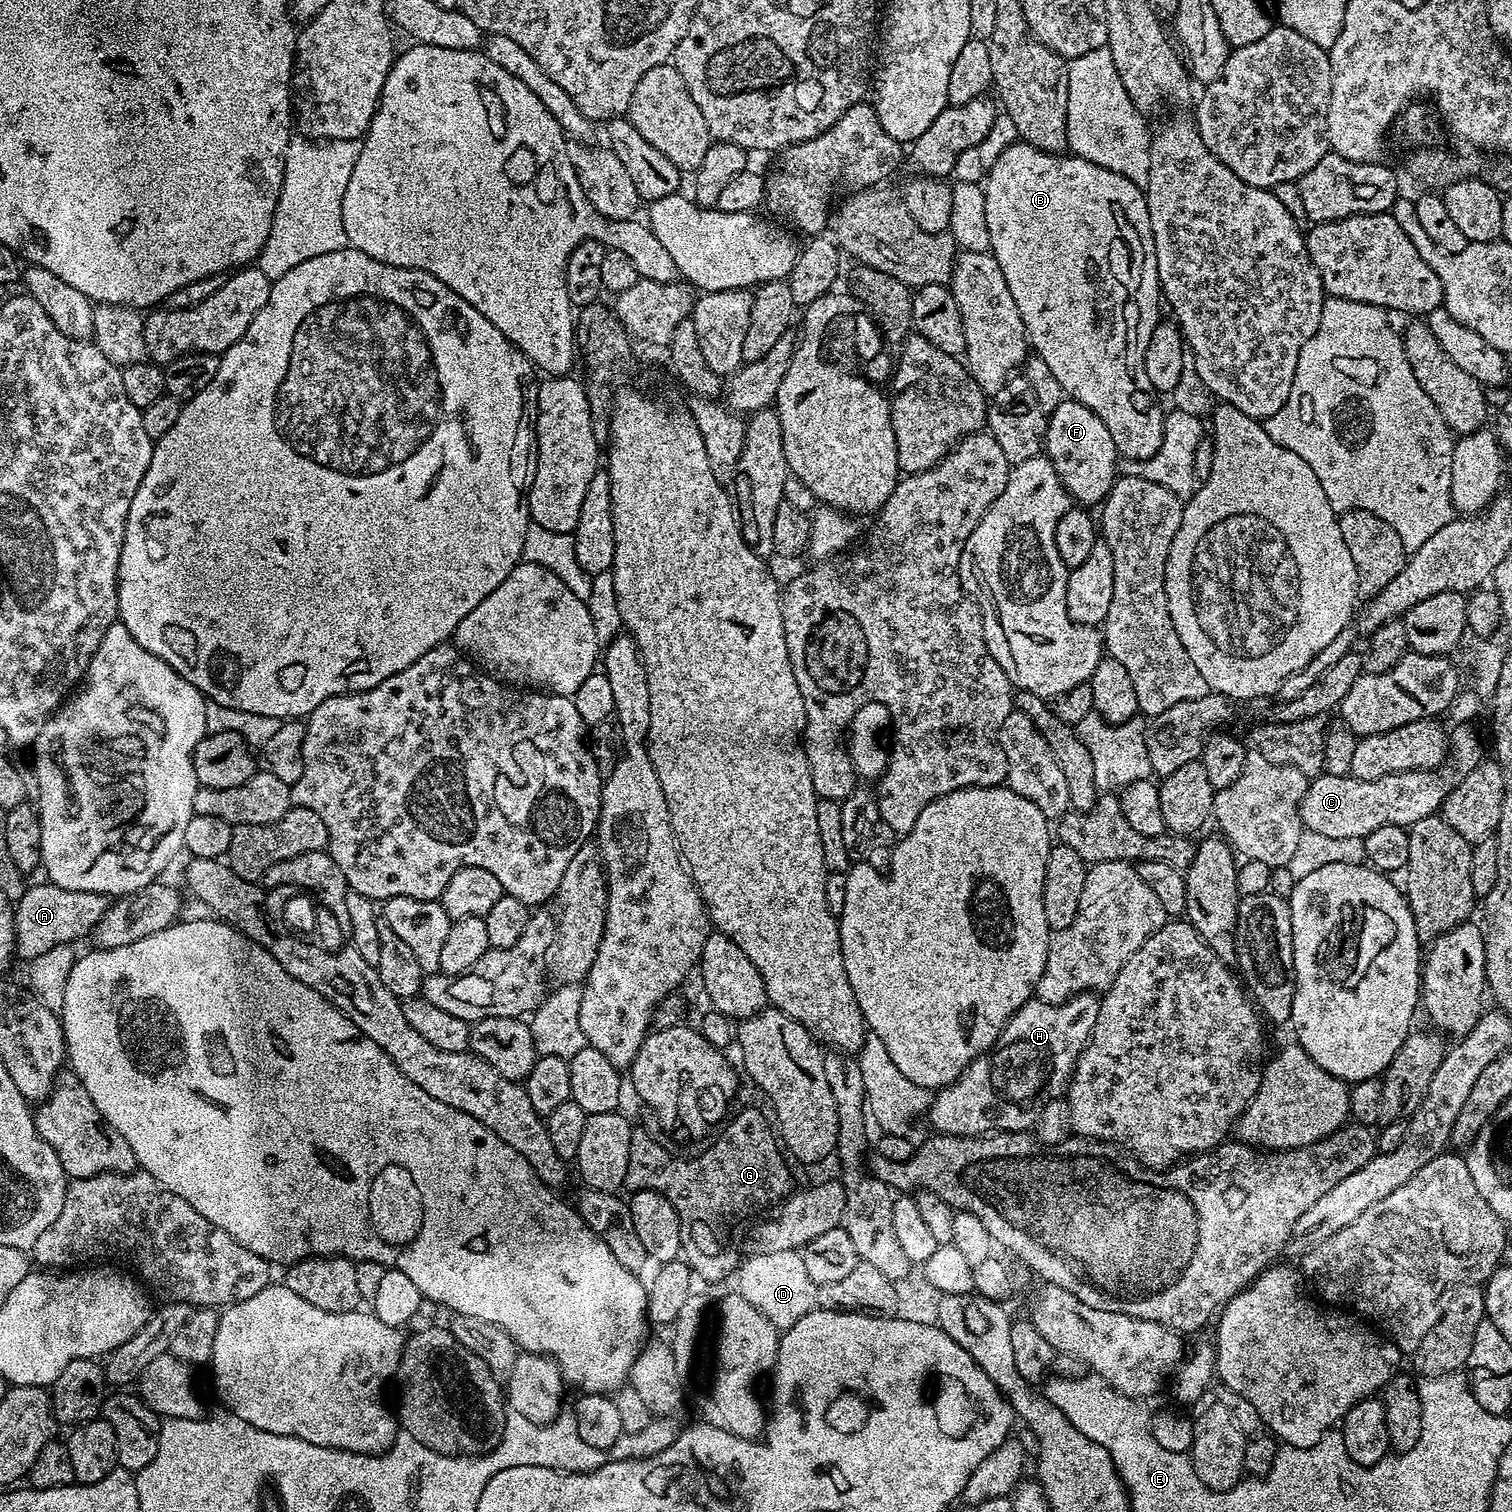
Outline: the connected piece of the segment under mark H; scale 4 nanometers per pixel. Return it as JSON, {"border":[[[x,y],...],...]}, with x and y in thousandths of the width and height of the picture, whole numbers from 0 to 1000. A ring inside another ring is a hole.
{"border":[[[714,656],[704,664],[692,664],[687,660],[680,661],[665,676],[663,684],[653,697],[640,703],[639,708],[626,720],[618,723],[612,741],[617,743],[620,749],[626,751],[653,751],[659,749],[677,750],[688,739],[691,730],[700,728],[706,722],[706,716],[712,707],[712,700],[718,692],[726,673],[728,659],[726,657]]]}

